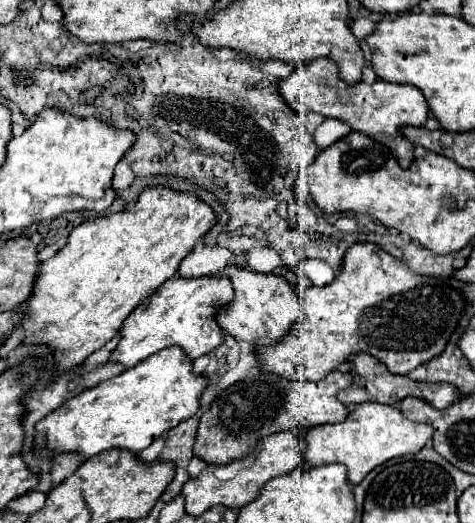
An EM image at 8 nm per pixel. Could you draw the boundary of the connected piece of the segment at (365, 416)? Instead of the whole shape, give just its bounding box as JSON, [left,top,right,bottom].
[304,403,434,485]

